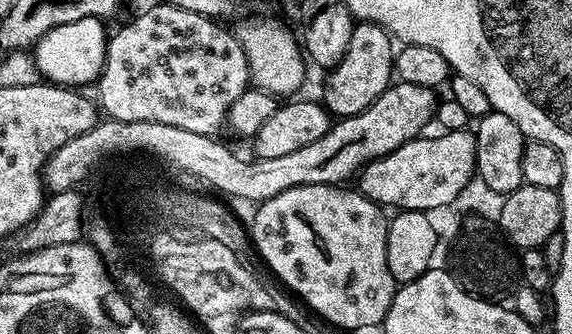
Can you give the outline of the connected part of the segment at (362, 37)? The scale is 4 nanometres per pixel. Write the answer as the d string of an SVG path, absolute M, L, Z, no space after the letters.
M356 23L353 38L349 38L349 50L345 50L345 58L341 58L337 67L326 73L327 85L321 95L323 107L335 118L361 114L361 110L368 108L386 88L391 87L396 51L392 33L384 30L380 24Z

